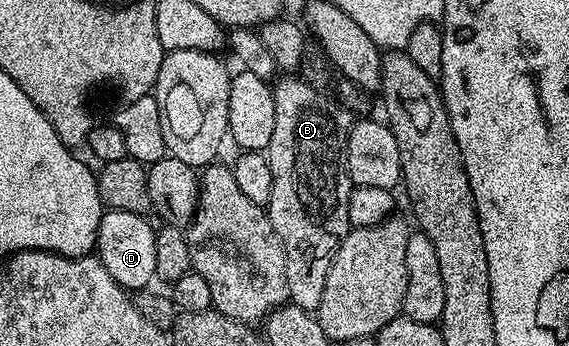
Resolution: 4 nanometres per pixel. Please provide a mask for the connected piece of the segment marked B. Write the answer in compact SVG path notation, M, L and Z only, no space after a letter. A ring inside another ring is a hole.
M285 75L281 82L273 85L273 98L275 99L275 132L271 135L271 143L267 150L267 156L271 163L271 199L267 206L269 222L279 235L281 246L285 252L285 270L287 271L287 291L289 292L289 301L298 305L300 309L315 311L323 299L323 287L327 287L327 271L333 262L333 252L337 250L338 244L344 239L350 231L349 216L347 215L347 203L349 202L349 191L351 182L349 180L349 167L345 159L345 149L349 146L349 132L353 126L355 117L350 110L344 108L336 96L324 93L321 89L316 89L309 81L297 77L301 75Z

